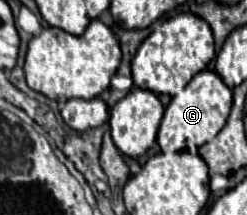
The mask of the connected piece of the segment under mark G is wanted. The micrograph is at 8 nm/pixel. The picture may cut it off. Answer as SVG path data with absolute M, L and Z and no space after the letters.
M211 70L199 72L177 96L171 98L169 106L165 108L157 144L161 152L197 152L199 146L213 140L219 130L225 126L227 116L231 112L231 88Z

